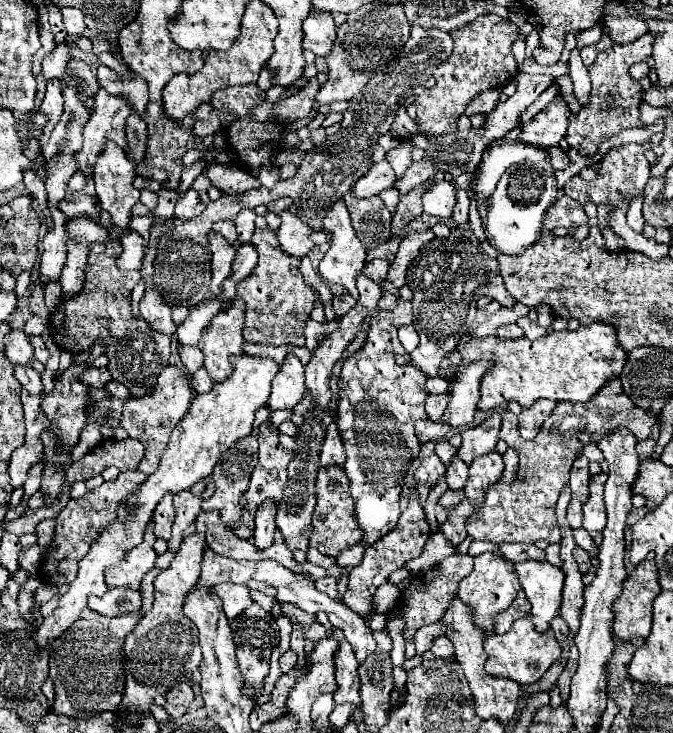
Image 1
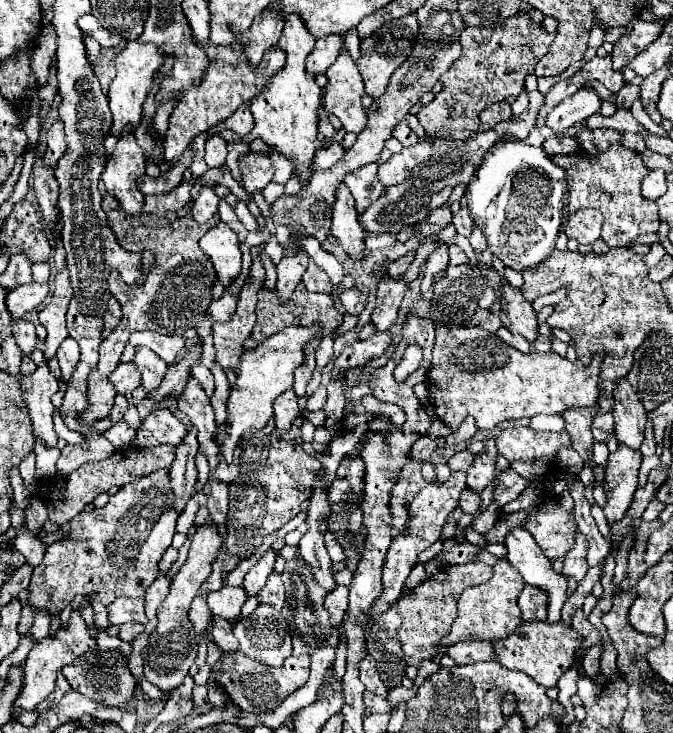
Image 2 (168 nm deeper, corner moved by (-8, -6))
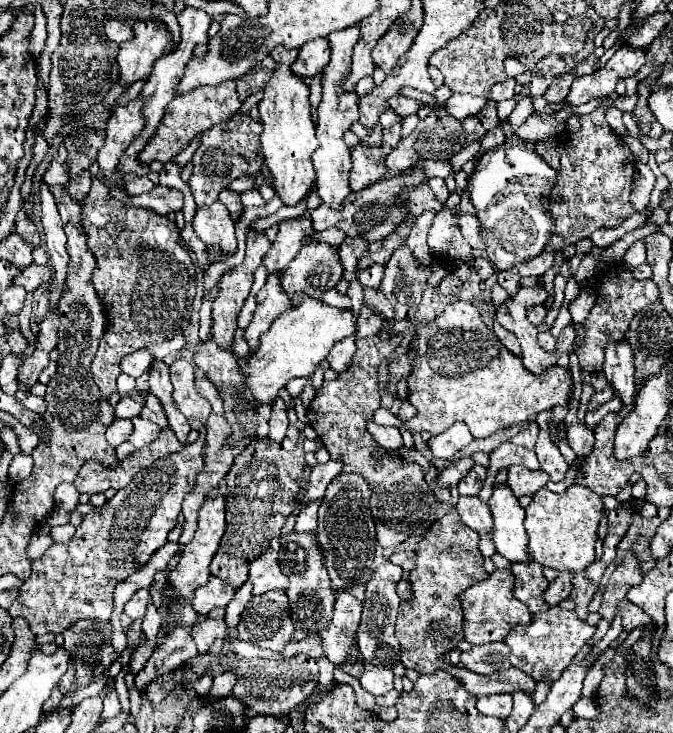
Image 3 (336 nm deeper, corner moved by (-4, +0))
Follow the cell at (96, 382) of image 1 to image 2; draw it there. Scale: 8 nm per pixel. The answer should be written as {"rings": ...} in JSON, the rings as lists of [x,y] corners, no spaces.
{"rings":[[[125,362],[125,364],[119,364],[113,370],[113,374],[109,374],[109,382],[113,382],[113,388],[117,390],[117,394],[127,394],[139,388],[141,376],[133,362]]]}

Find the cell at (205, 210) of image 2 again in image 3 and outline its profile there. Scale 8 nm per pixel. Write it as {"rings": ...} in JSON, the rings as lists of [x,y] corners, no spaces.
{"rings":[[[235,114],[225,124],[217,124],[217,128],[209,128],[209,132],[203,132],[199,140],[199,148],[195,150],[193,160],[191,160],[193,174],[189,178],[191,192],[199,206],[213,204],[219,192],[227,188],[241,174],[257,176],[257,172],[263,166],[263,156],[261,156],[261,146],[259,146],[261,132],[263,132],[261,122],[253,120],[249,114]]]}

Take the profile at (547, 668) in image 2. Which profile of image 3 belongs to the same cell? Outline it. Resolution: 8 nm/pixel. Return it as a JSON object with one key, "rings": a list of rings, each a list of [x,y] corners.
{"rings":[[[551,606],[547,612],[533,614],[533,622],[529,626],[515,626],[505,644],[511,648],[509,660],[513,666],[533,676],[537,682],[553,682],[561,676],[561,672],[571,664],[575,654],[587,644],[593,634],[595,626],[589,626],[573,610]]]}

